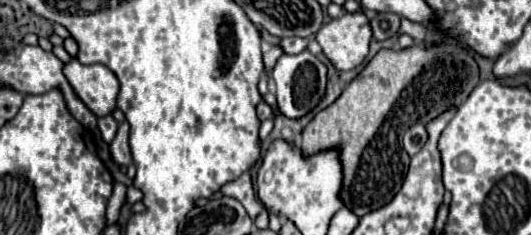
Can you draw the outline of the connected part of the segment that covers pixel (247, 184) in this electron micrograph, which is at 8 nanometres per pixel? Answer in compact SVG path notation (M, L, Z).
M243 173L237 181L225 185L221 191L225 195L233 195L237 201L241 201L241 205L247 209L251 219L255 219L259 215L261 205L255 201L255 193L253 193L253 185L251 185L251 175L249 173Z

